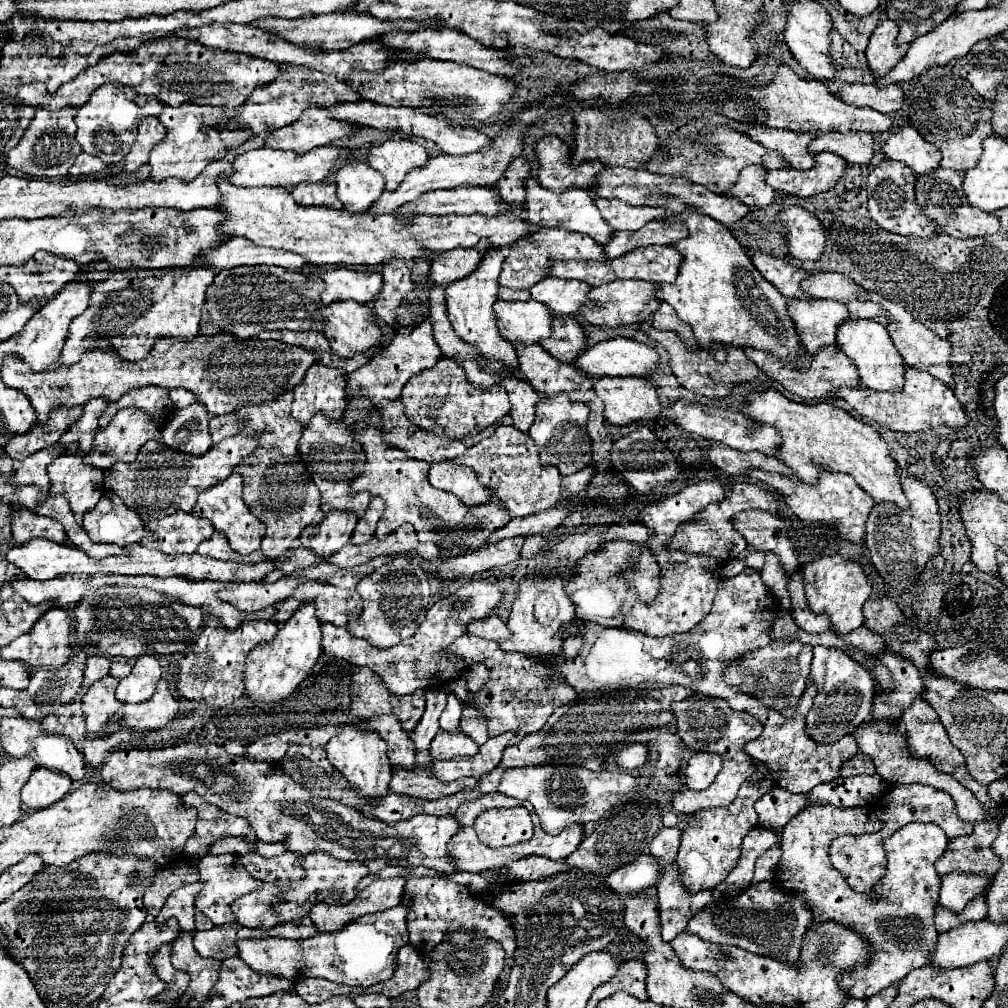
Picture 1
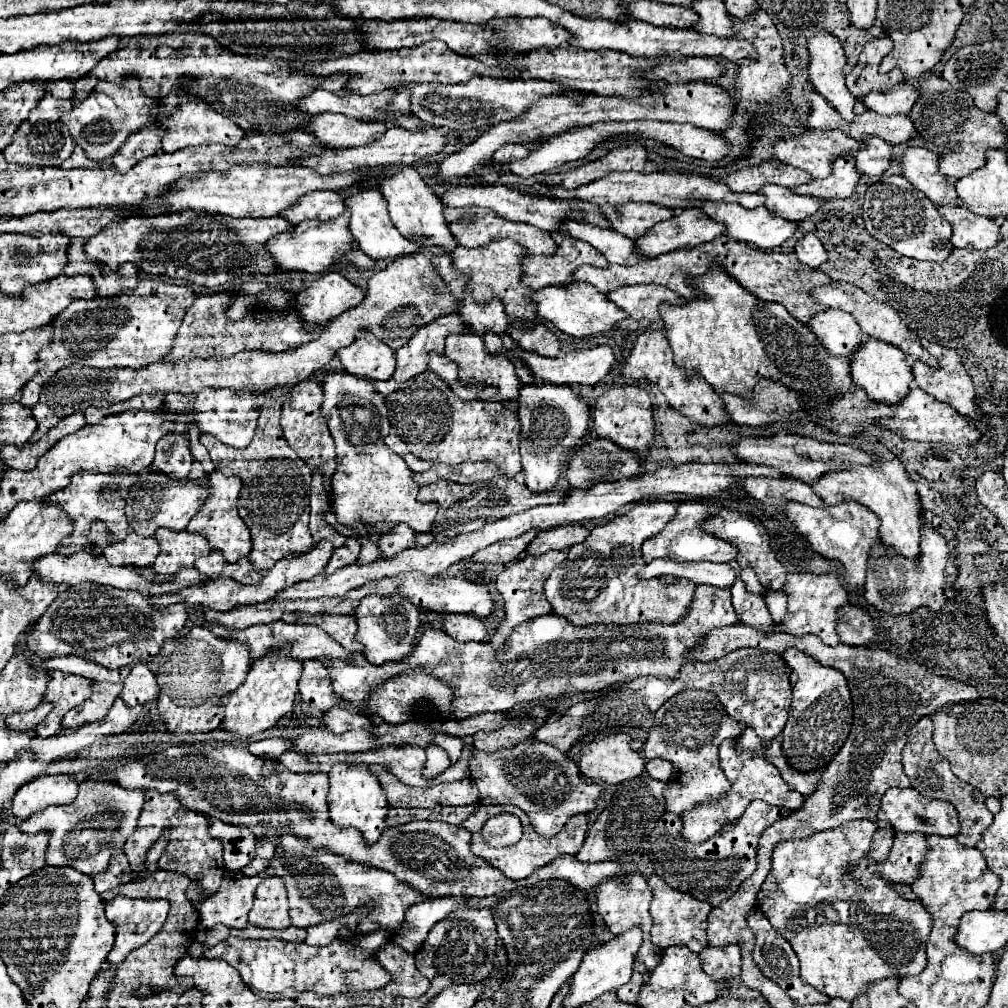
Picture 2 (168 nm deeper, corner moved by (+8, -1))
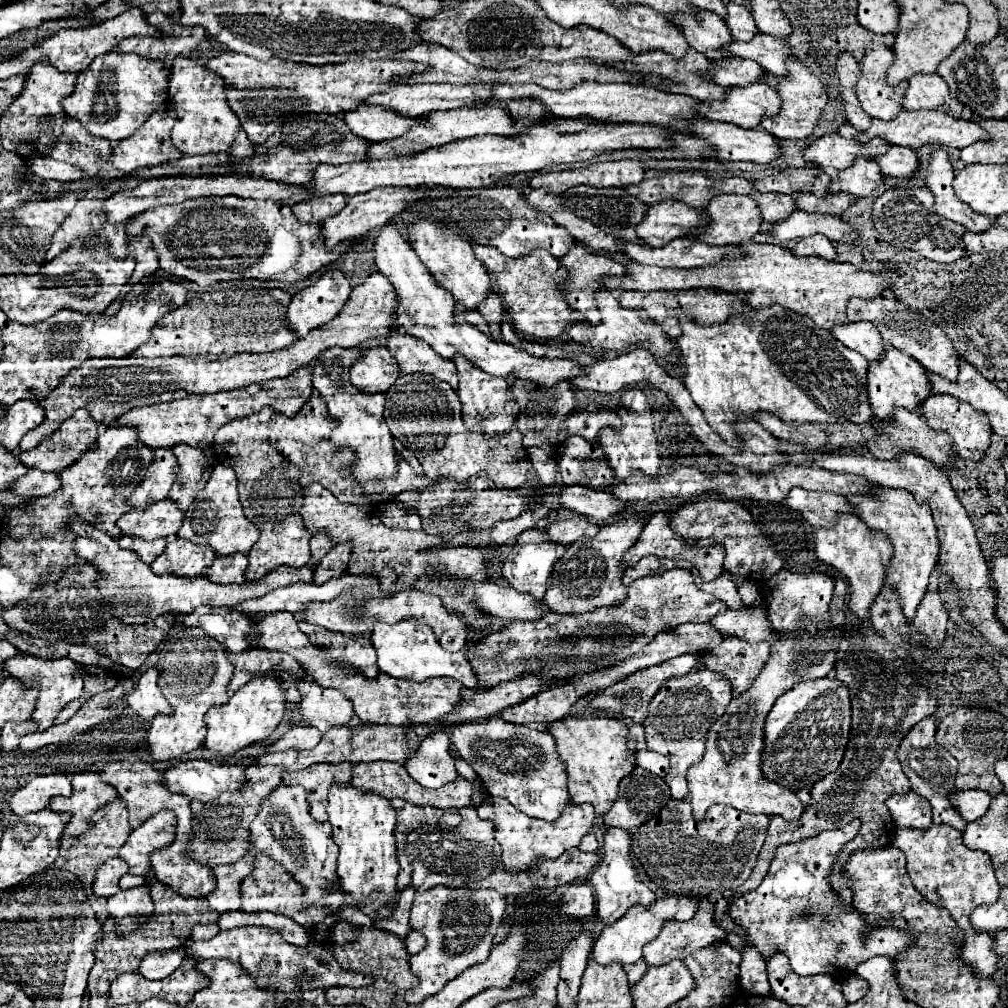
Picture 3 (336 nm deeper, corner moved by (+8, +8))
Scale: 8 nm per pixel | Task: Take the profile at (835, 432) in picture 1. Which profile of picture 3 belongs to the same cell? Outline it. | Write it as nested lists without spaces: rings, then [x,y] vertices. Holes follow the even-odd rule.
[[[879,487],[879,495],[851,495],[847,499],[853,503],[855,511],[859,511],[861,519],[867,523],[867,527],[871,527],[871,531],[881,531],[889,537],[893,545],[893,561],[889,567],[887,585],[893,591],[897,591],[903,615],[911,623],[927,591],[929,577],[937,565],[939,543],[931,509],[925,503],[923,505],[915,503],[911,493],[889,487]]]

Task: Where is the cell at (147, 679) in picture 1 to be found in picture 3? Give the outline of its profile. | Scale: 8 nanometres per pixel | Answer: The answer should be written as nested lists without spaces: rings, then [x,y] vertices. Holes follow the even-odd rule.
[[[157,669],[145,671],[139,677],[137,685],[133,687],[133,691],[129,691],[127,697],[125,697],[127,705],[145,721],[153,719],[159,713],[171,715],[171,705],[163,697],[163,693],[161,693],[161,689],[157,685],[157,679],[159,679],[159,671]]]

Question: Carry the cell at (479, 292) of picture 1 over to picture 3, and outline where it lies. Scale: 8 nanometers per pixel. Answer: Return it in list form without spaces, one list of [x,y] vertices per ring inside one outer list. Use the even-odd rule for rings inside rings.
[[[457,357],[453,363],[457,365],[457,373],[459,373],[457,395],[463,405],[463,419],[465,419],[467,429],[469,431],[483,431],[483,435],[487,435],[489,439],[493,435],[505,435],[507,431],[511,431],[515,417],[519,413],[519,405],[515,401],[509,401],[509,391],[513,387],[515,377],[507,375],[503,379],[503,377],[487,375],[479,367],[471,365],[467,359],[461,359],[461,357]]]

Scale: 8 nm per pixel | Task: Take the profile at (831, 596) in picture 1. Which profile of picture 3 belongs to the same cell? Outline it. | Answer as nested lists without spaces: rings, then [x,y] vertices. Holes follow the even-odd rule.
[[[781,569],[763,583],[761,595],[767,595],[763,599],[767,619],[771,629],[781,635],[781,641],[771,645],[771,655],[751,687],[743,695],[733,697],[723,717],[719,717],[713,727],[709,727],[705,755],[687,771],[695,819],[703,819],[707,809],[715,803],[731,805],[745,813],[763,813],[769,817],[781,815],[789,821],[797,821],[803,813],[803,805],[793,791],[767,781],[761,773],[763,723],[779,695],[803,679],[827,677],[827,673],[839,661],[839,643],[843,633],[835,629],[829,619],[833,579],[825,573],[799,575]]]

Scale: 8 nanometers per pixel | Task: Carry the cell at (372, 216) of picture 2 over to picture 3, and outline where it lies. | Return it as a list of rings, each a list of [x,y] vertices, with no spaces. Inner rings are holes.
[[[385,225],[381,229],[379,237],[375,239],[373,253],[375,253],[375,263],[377,263],[379,271],[393,283],[393,287],[397,289],[397,295],[399,295],[397,325],[403,327],[409,335],[423,339],[443,359],[453,361],[457,355],[463,355],[469,363],[473,363],[475,367],[483,369],[489,375],[505,377],[505,375],[513,373],[517,379],[533,381],[533,383],[539,383],[545,387],[551,387],[563,379],[571,379],[581,373],[581,367],[575,361],[537,359],[525,351],[519,351],[513,345],[497,343],[497,341],[489,339],[485,333],[481,333],[467,321],[455,321],[453,319],[455,299],[453,299],[451,291],[439,287],[439,283],[435,283],[433,275],[427,271],[427,267],[423,267],[421,259],[415,255],[413,247],[401,237],[397,227]]]

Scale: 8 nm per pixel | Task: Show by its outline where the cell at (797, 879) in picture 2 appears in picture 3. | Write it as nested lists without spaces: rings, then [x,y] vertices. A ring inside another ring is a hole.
[[[855,819],[849,825],[841,827],[841,829],[833,829],[833,831],[823,831],[817,837],[811,839],[803,839],[799,843],[789,843],[789,845],[781,845],[777,849],[777,855],[771,863],[771,869],[767,873],[767,877],[763,879],[761,887],[757,887],[751,893],[741,895],[739,899],[735,899],[729,909],[727,915],[741,927],[745,929],[745,937],[741,937],[737,931],[725,931],[727,933],[727,943],[731,943],[731,947],[735,947],[737,951],[743,951],[745,947],[755,947],[763,959],[769,959],[775,953],[785,953],[791,961],[791,967],[797,975],[817,975],[817,973],[829,973],[835,979],[839,977],[841,981],[847,979],[847,975],[855,973],[855,967],[861,961],[867,961],[869,957],[897,957],[903,949],[907,949],[911,945],[911,935],[907,935],[907,931],[903,929],[895,929],[895,927],[883,927],[883,929],[873,929],[871,935],[863,937],[861,931],[865,927],[861,915],[857,915],[857,911],[853,911],[853,905],[845,905],[839,899],[835,899],[831,885],[829,885],[829,867],[831,863],[837,859],[837,853],[841,851],[841,847],[845,843],[849,843],[857,833],[859,833],[861,821]]]

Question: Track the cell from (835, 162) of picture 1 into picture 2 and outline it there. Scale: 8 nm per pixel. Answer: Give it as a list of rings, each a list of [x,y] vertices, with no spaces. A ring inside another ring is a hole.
[[[839,156],[839,160],[835,160],[831,176],[823,178],[823,180],[811,180],[807,184],[795,186],[791,188],[795,194],[807,194],[807,196],[815,196],[815,198],[849,198],[855,190],[855,184],[859,180],[859,172],[855,168],[855,160],[853,156]]]

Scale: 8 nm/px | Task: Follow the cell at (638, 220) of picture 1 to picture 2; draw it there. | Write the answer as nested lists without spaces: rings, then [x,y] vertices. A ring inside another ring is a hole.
[[[623,204],[623,206],[601,206],[603,216],[607,216],[607,222],[611,224],[613,230],[619,234],[625,234],[627,238],[635,240],[643,236],[653,224],[667,220],[675,216],[675,210],[663,208],[659,204]]]

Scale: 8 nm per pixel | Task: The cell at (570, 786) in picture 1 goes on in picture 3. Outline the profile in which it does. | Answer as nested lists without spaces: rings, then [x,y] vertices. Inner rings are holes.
[[[489,717],[457,725],[451,731],[449,751],[467,761],[483,787],[493,797],[503,797],[529,817],[553,821],[571,803],[565,765],[555,751],[555,739],[545,731],[513,725],[501,717]]]

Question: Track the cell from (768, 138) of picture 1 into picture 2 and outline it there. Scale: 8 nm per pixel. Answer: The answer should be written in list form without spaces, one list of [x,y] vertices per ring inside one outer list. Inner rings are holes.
[[[807,130],[801,136],[779,138],[773,144],[773,156],[789,166],[809,172],[813,178],[825,178],[831,172],[831,160],[857,150],[861,144],[843,132]]]

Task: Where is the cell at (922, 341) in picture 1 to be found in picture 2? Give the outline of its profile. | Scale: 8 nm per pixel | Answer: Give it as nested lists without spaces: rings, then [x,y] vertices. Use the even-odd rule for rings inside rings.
[[[915,336],[915,340],[919,340],[919,342],[939,360],[939,368],[931,368],[929,364],[923,364],[921,360],[913,360],[913,362],[911,362],[911,370],[913,370],[915,384],[917,384],[921,390],[925,390],[927,394],[935,396],[937,400],[951,404],[959,414],[969,416],[969,418],[975,418],[975,420],[985,420],[985,414],[979,412],[979,410],[975,410],[975,402],[973,402],[973,398],[975,398],[975,386],[971,384],[971,378],[967,376],[963,364],[953,356],[953,350],[951,350],[951,348],[945,348],[945,346],[939,346],[939,344],[935,344],[935,342],[929,342],[929,340],[925,340],[925,338],[919,338],[919,336]]]

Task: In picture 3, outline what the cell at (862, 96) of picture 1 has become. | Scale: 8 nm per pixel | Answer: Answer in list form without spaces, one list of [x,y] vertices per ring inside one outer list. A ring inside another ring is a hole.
[[[937,73],[915,75],[909,79],[909,89],[903,97],[905,109],[943,109],[951,117],[959,119],[963,105],[951,97],[945,79]]]

